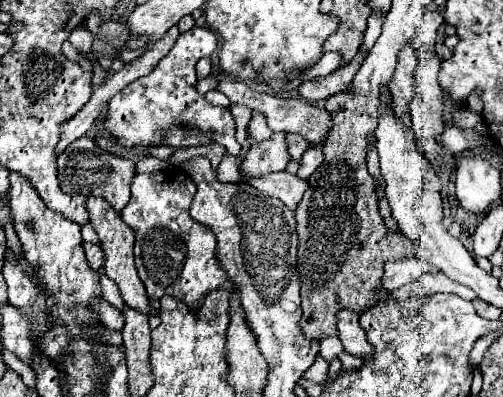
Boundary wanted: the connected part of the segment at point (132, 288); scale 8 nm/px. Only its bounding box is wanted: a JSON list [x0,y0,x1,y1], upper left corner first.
[86,195,152,313]

